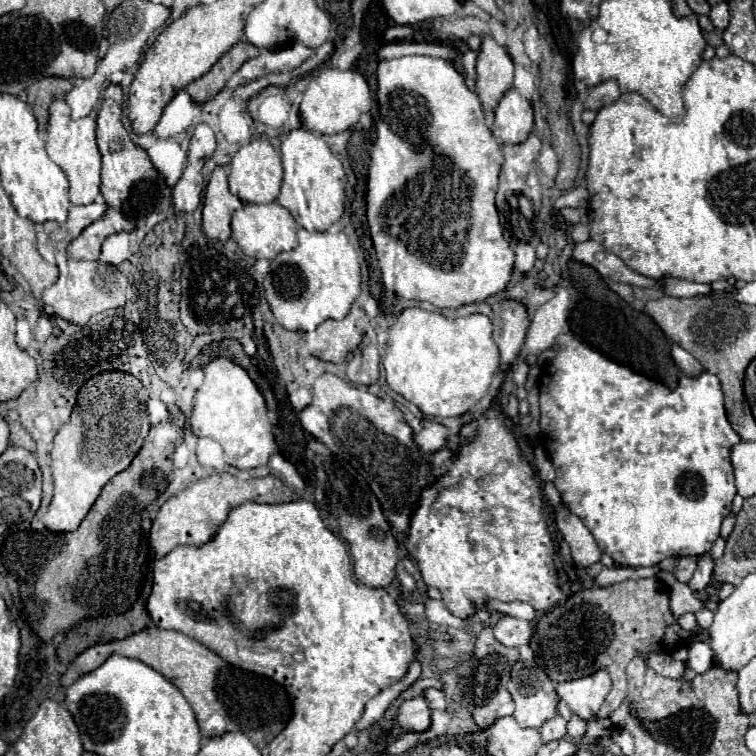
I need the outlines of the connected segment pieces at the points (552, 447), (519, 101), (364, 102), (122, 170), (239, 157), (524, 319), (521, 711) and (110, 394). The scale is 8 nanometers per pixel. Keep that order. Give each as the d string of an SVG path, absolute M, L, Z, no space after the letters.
M560 334L556 338L556 342L552 344L552 348L556 350L556 356L548 366L548 376L550 376L548 394L550 394L550 400L552 400L550 404L554 406L554 410L548 418L550 424L544 426L544 446L548 450L552 466L556 468L554 486L558 488L558 492L562 496L562 502L576 516L582 518L586 528L592 532L598 548L604 554L608 554L618 566L658 566L658 562L668 558L668 556L682 558L682 556L700 556L704 552L710 552L714 540L720 536L722 520L732 510L732 498L736 496L734 472L732 472L732 464L730 464L730 448L740 442L740 436L732 430L732 426L726 418L724 394L720 390L718 378L710 372L704 372L698 378L682 376L676 390L668 390L664 384L648 380L646 376L636 374L630 368L608 360L600 352L582 344L578 338Z
M510 88L494 108L494 136L506 144L520 144L534 128L534 112L530 102Z
M326 68L310 80L308 90L300 104L300 118L302 126L316 134L338 134L352 128L358 122L360 114L370 112L370 106L372 106L372 94L360 72Z
M108 86L104 92L104 100L98 112L98 126L96 126L96 140L102 154L102 186L100 192L108 204L104 216L96 222L92 222L88 228L82 230L82 234L68 244L68 258L74 260L98 260L102 242L116 232L128 232L138 226L140 220L144 220L162 200L162 196L168 194L168 186L156 172L156 168L150 164L148 154L134 146L128 140L128 132L122 124L122 88L120 86Z
M258 138L254 142L242 146L234 154L234 158L230 162L228 184L230 184L230 192L234 196L238 196L242 202L252 202L252 204L274 202L278 192L280 192L280 184L282 184L282 160L280 160L280 154L264 138Z
M518 300L496 302L496 306L492 306L492 312L494 312L494 318L492 318L494 340L500 348L502 368L508 368L516 360L524 344L530 318L528 318L526 306Z
M518 660L506 690L516 704L514 718L520 726L540 728L546 720L556 716L556 684L536 666L536 662Z
M118 370L92 376L78 392L70 422L54 436L54 448L50 452L54 498L42 518L44 526L52 532L76 530L100 496L104 484L130 466L148 430L146 396L142 396L142 382L138 378Z

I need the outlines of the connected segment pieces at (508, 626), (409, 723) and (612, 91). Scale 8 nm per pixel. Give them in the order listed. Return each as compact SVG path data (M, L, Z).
M500 616L500 620L496 622L496 626L492 630L494 630L494 638L500 644L512 646L512 648L528 644L530 636L532 636L530 622L514 618L514 616Z
M424 696L406 700L398 710L398 724L404 732L426 732L430 728L430 712Z
M606 80L606 82L602 82L602 84L598 84L598 86L594 86L594 88L590 90L584 108L598 112L602 106L608 106L608 104L612 104L614 100L618 100L620 94L622 94L622 92L620 92L620 88L618 88L618 82L616 82L616 80Z

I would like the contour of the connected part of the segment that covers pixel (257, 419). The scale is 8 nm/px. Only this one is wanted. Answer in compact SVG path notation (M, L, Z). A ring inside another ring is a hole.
M216 358L212 360L208 366L204 366L204 384L200 386L200 390L196 392L196 404L190 416L190 428L196 436L206 436L216 440L224 454L226 454L226 462L234 468L256 468L256 466L266 466L276 444L274 444L274 436L272 436L272 426L268 422L267 407L264 404L262 394L258 392L256 384L252 382L252 378L246 374L246 370L234 362L230 362L228 358Z

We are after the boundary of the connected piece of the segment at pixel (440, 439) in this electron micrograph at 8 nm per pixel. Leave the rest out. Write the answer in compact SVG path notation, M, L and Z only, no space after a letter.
M424 418L410 420L410 426L414 428L414 440L422 452L426 454L438 452L446 444L446 438L448 438L446 426L432 420L424 420Z

